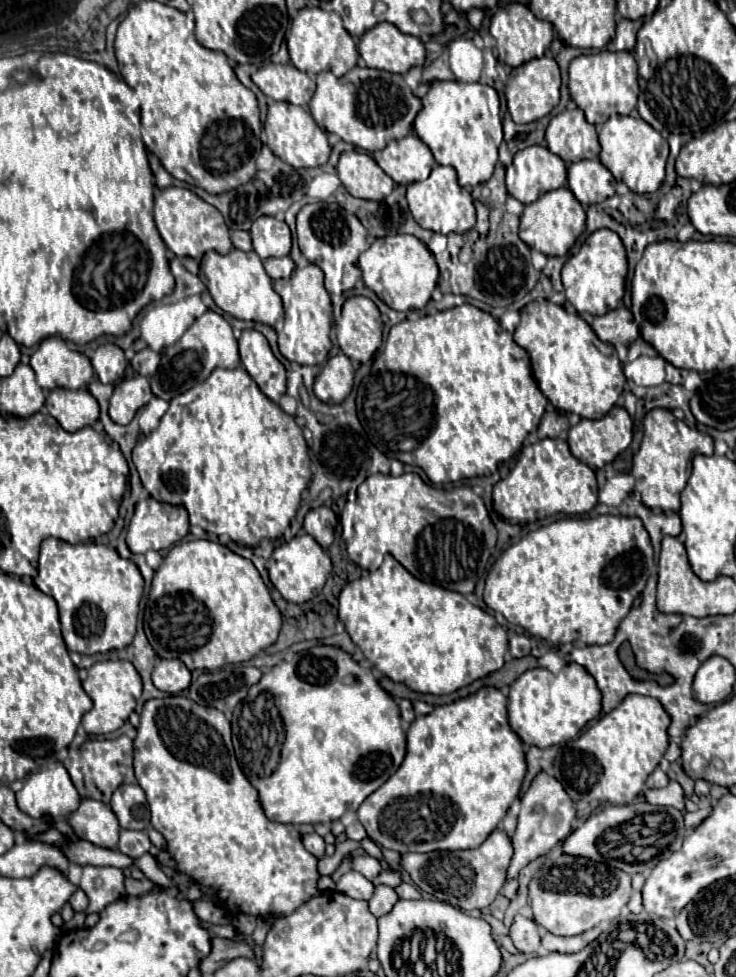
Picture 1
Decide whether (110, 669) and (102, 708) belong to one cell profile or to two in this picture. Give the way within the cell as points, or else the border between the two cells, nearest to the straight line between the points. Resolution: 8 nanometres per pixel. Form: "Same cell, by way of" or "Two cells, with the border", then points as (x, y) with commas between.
Same cell, by way of (110, 692)

